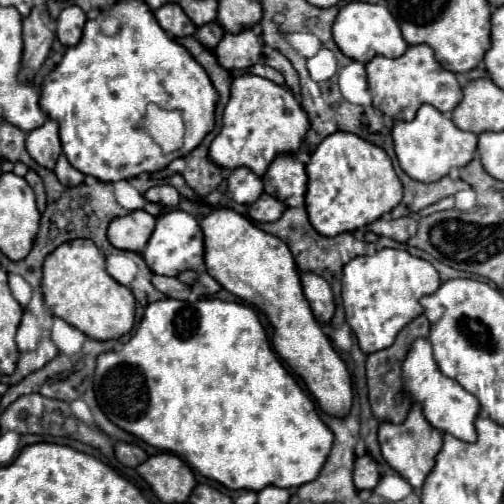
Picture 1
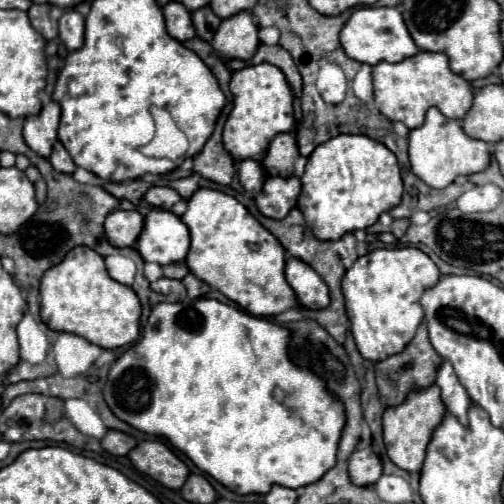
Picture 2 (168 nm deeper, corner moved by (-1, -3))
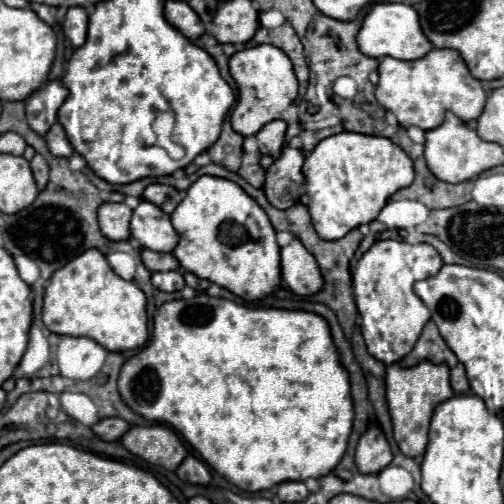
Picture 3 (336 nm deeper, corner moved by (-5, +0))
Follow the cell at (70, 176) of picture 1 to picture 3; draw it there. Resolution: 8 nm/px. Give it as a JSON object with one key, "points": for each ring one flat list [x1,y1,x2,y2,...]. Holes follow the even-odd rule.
{"points":[[54,123,50,127,50,131,46,133,46,143,50,147,50,153,56,155,56,157,70,157,72,155,70,141,66,139,66,133,64,133,60,123]]}

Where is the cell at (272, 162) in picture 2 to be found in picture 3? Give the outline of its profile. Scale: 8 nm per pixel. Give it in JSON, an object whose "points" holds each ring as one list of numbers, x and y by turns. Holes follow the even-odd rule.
{"points":[[274,119,270,123,266,123,258,133,256,133,256,141,258,141,258,149,264,155,270,157,278,157,284,145,284,135,286,135,286,121,282,119]]}

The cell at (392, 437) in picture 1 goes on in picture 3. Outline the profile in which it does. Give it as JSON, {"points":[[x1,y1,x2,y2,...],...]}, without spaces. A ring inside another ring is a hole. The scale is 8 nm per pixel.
{"points":[[420,361,414,367,402,367,398,363,386,367,386,399,394,425,394,439,400,451,408,457,420,457,428,443,428,425,438,403,454,395,450,387,448,365,436,365,432,361]]}

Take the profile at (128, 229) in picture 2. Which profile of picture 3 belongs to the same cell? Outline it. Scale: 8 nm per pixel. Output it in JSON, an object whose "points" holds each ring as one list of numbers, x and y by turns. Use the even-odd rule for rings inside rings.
{"points":[[102,203,98,207,100,231,112,241,124,241,130,237,128,221,132,217,132,209,124,203]]}

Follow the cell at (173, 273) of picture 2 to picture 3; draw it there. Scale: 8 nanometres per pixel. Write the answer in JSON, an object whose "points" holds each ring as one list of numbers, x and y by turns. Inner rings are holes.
{"points":[[142,249,142,261,146,269,154,271,168,271,168,269,180,269,176,257,172,253,156,253,150,249]]}

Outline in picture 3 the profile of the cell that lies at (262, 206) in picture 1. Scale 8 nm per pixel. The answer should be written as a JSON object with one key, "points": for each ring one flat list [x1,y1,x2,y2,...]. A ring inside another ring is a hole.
{"points":[[284,147,280,157,268,167,264,193,278,209,288,209,300,201,304,193,304,153,294,147]]}

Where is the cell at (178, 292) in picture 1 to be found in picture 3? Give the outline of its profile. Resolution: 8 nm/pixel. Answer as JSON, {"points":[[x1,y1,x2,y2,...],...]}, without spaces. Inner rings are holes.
{"points":[[164,271,164,273,152,273,152,285,160,291,172,293,184,289,184,277,180,271]]}

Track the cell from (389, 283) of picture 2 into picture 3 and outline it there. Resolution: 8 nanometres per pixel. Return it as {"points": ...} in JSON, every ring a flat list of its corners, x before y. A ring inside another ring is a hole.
{"points":[[376,241,358,261,352,275,352,287,356,307,362,317,362,335,368,345,368,353,378,361,392,365,402,361,416,345,424,325,430,319,430,311,414,293,414,283,424,277,432,277,440,269,442,257,428,243,410,245,406,241]]}

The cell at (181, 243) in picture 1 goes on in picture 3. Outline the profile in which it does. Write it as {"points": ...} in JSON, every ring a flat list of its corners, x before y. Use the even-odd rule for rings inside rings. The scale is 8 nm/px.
{"points":[[140,201,134,209,130,219,130,237,142,247,160,253,170,253,178,241,178,233,174,231,170,217,150,201]]}

